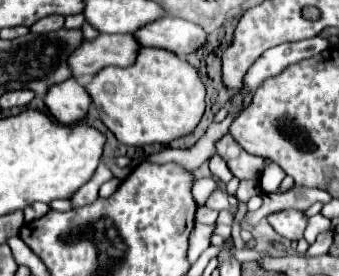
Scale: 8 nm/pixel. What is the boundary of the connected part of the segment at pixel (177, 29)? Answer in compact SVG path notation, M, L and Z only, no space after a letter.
M173 16L149 24L149 28L141 28L141 32L135 32L135 38L143 46L165 48L177 56L193 54L207 44L207 32L201 26Z

